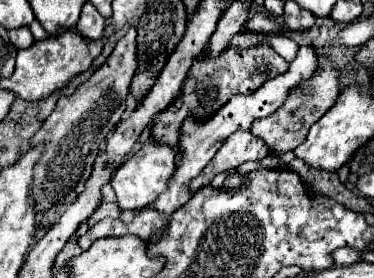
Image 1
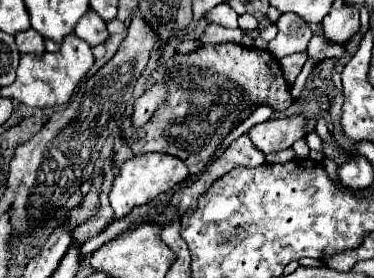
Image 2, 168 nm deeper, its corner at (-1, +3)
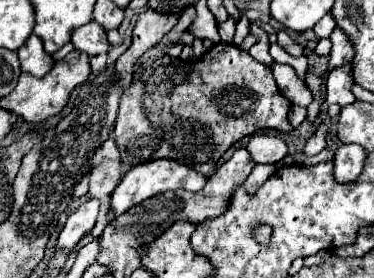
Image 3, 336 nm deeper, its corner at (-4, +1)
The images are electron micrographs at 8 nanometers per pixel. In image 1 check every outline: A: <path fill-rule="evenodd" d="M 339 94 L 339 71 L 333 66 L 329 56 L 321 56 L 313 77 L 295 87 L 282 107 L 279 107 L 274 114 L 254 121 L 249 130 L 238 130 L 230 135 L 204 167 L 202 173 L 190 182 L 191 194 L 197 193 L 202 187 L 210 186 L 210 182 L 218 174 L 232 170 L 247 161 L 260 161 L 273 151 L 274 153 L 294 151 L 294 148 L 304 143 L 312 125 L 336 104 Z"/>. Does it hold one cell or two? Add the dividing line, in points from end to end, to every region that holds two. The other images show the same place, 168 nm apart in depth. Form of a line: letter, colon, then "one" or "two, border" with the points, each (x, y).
A: two, border (248, 130), (257, 136), (270, 152)

